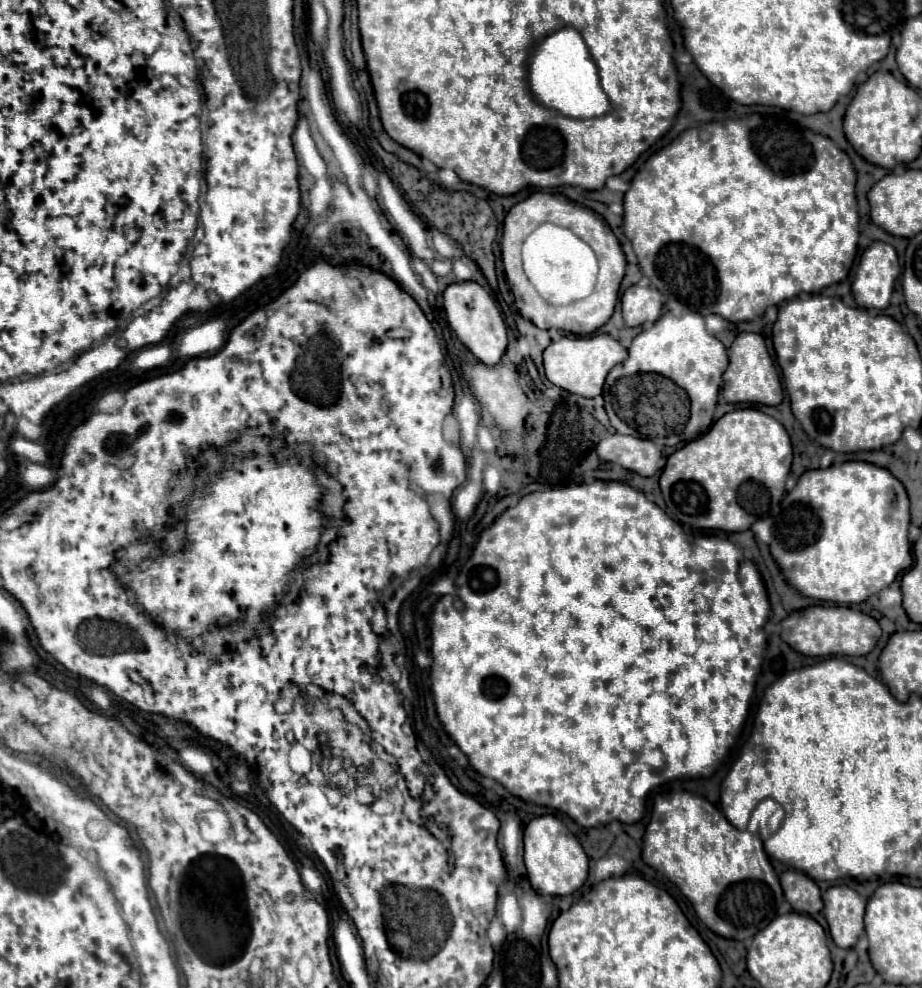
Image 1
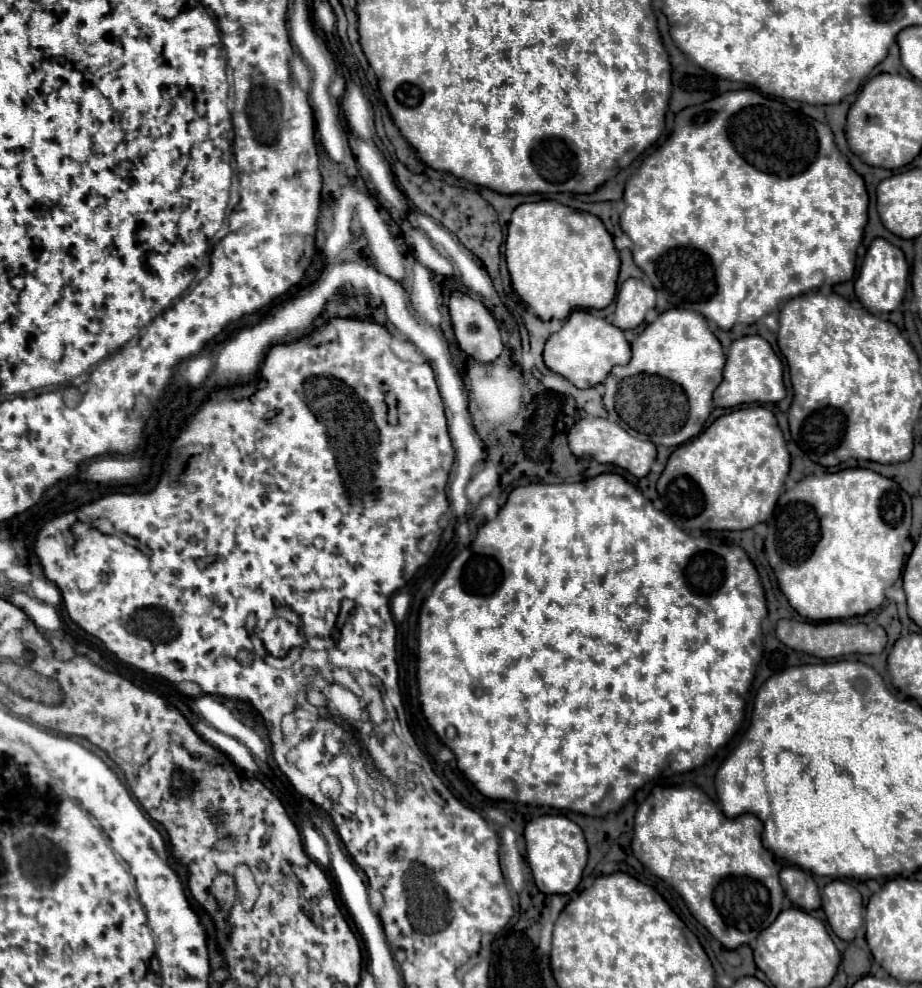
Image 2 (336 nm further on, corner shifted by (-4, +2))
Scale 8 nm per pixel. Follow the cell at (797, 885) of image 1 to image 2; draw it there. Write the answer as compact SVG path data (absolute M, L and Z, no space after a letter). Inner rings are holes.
M786 867L780 871L780 881L782 887L786 891L786 897L802 907L804 911L812 911L820 907L820 893L818 893L818 885L812 879L810 873L806 873L804 869L798 867Z

